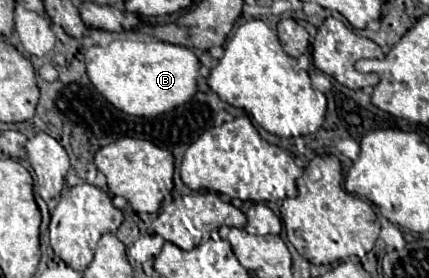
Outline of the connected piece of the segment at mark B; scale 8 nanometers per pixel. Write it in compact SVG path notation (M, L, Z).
M92 30L94 47L86 51L86 71L90 71L92 85L120 111L136 117L156 117L184 105L196 93L196 79L200 61L192 49L162 41L116 41L119 33Z

